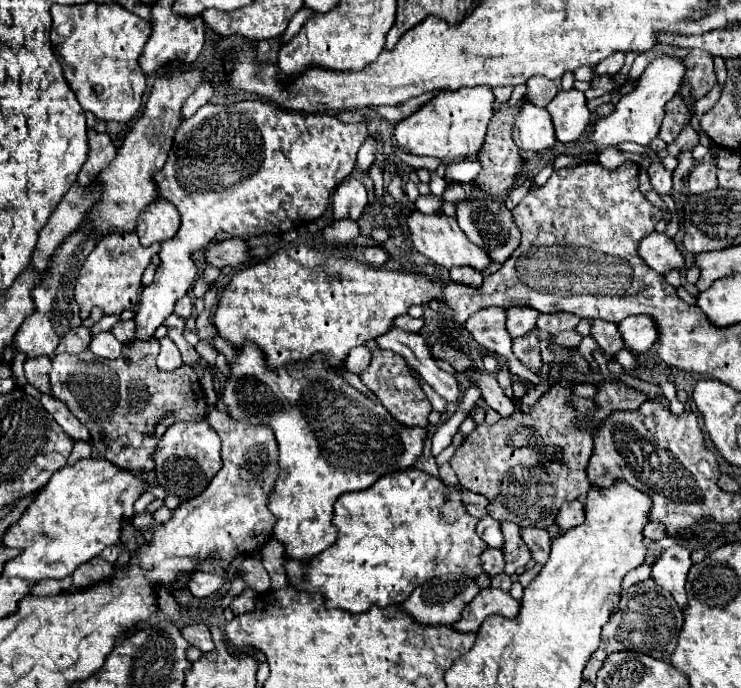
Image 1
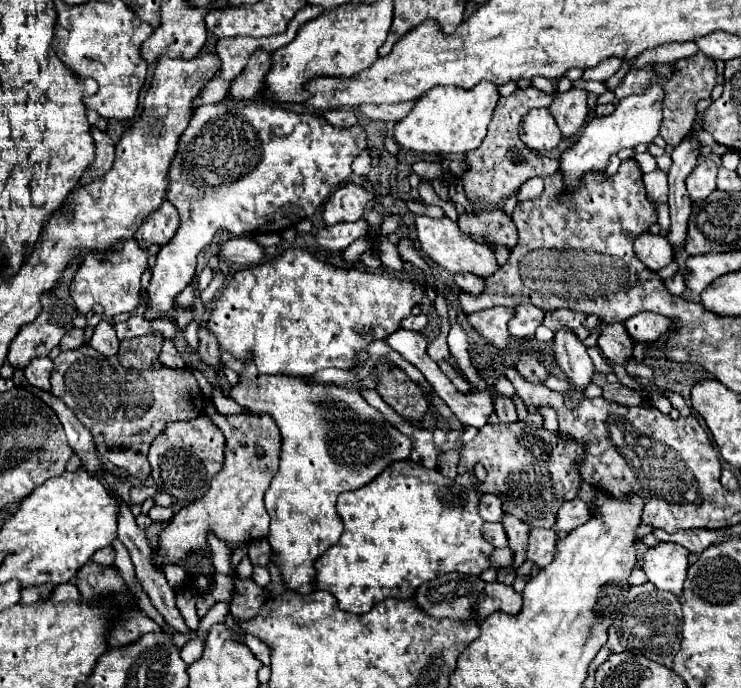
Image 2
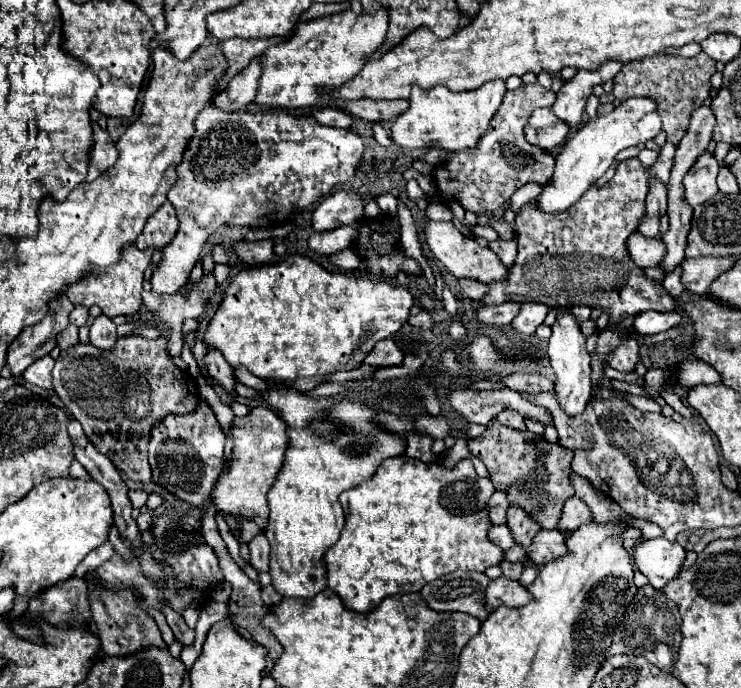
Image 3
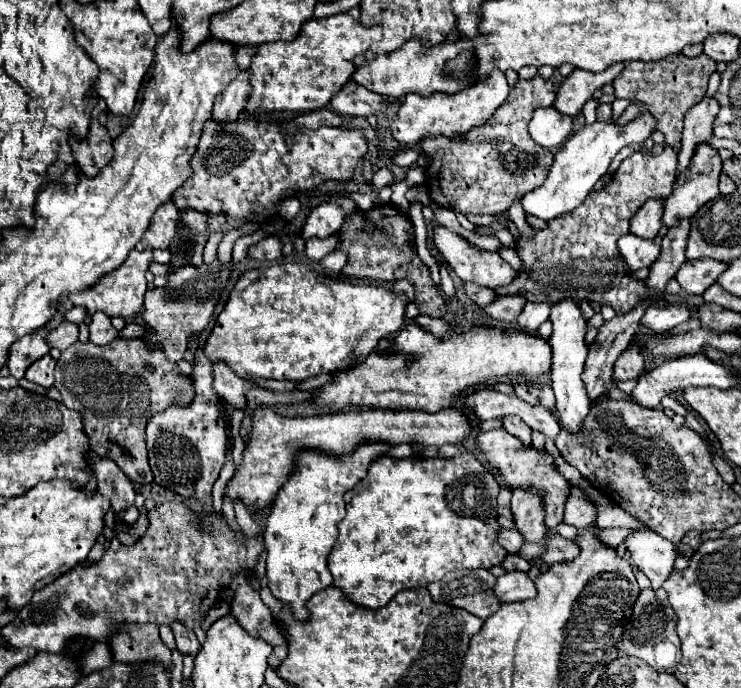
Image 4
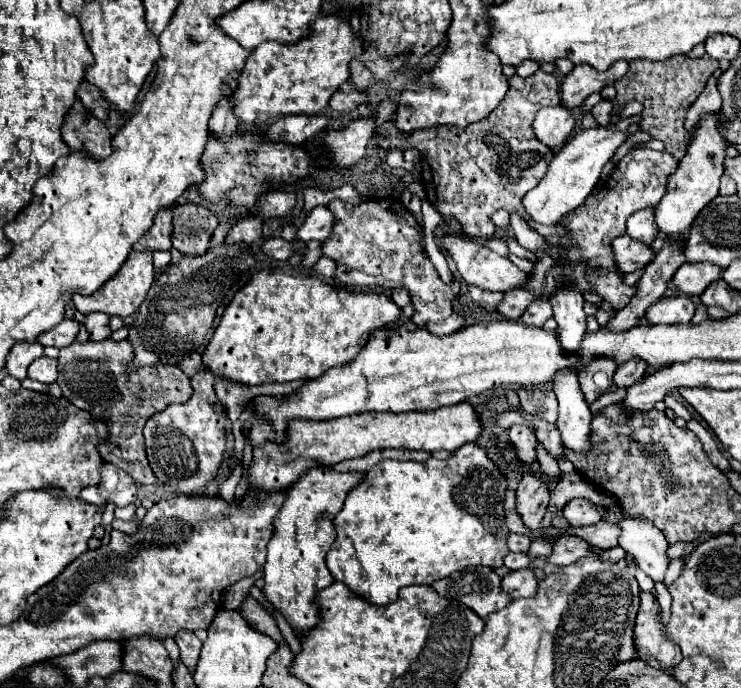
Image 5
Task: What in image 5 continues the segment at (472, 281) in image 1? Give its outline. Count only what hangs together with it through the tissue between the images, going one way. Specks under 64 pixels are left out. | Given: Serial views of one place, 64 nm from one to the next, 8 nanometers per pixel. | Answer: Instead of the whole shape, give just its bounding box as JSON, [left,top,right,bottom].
[470,286,504,312]

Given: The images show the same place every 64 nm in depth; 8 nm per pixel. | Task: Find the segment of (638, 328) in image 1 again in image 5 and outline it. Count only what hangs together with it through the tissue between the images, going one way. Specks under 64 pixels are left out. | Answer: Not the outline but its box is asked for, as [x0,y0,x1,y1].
[646,296,696,324]

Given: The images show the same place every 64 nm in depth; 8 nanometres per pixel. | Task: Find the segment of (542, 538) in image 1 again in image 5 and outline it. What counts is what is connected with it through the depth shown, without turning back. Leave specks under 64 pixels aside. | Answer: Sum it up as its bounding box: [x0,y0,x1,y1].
[548,536,596,566]

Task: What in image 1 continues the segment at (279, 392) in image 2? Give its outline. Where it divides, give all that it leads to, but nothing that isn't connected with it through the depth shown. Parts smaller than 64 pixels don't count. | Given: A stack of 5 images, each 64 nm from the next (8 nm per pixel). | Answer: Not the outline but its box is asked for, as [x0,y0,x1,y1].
[222,344,426,562]

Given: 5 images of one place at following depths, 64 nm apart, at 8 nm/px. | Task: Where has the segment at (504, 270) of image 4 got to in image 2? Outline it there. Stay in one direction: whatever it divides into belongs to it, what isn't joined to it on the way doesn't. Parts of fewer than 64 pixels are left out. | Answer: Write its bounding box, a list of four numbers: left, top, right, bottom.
[416,216,498,280]

